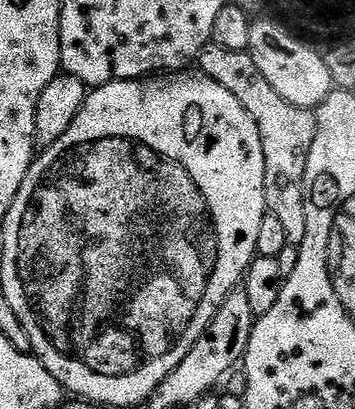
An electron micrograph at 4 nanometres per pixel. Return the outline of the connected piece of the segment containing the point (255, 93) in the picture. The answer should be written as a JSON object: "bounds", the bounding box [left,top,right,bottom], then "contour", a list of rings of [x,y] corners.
{"bounds":[197,44,315,243],"contour":[[[214,44],[206,46],[197,59],[198,69],[206,78],[212,78],[221,88],[229,88],[237,96],[241,108],[253,116],[261,132],[261,148],[265,152],[265,204],[267,213],[277,216],[285,227],[288,243],[305,240],[305,164],[309,160],[309,148],[315,139],[315,116],[312,111],[289,104],[285,96],[277,96],[259,74],[247,50],[229,52]]]}

